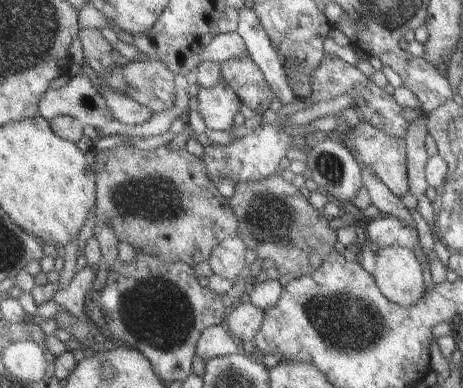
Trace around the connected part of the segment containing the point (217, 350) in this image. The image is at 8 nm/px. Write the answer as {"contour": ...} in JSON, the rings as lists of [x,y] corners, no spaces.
{"contour":[[[224,323],[206,327],[195,346],[195,354],[202,360],[229,355],[242,351],[240,341],[233,336]]]}

